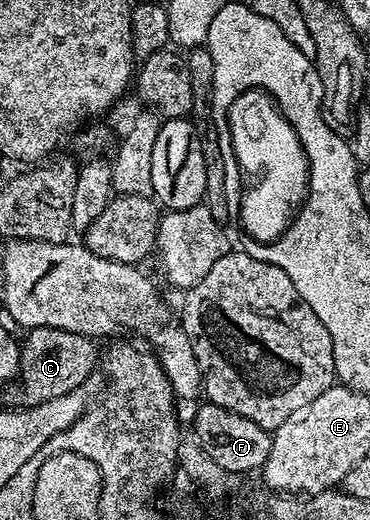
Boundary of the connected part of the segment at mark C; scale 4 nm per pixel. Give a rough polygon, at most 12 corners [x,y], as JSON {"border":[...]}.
{"border":[[32,328],[19,367],[28,405],[80,388],[101,352],[92,337]]}

